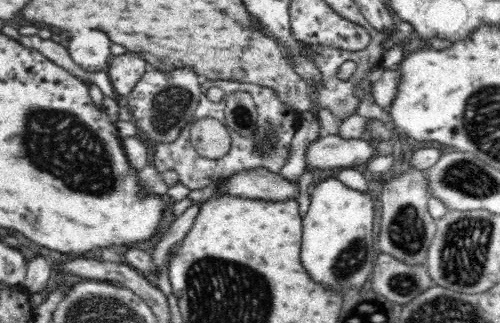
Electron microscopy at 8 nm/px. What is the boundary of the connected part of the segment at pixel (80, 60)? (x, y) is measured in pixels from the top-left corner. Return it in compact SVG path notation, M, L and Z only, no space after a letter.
M86 30L71 36L68 42L68 55L84 71L104 71L110 56L110 39L100 30Z

